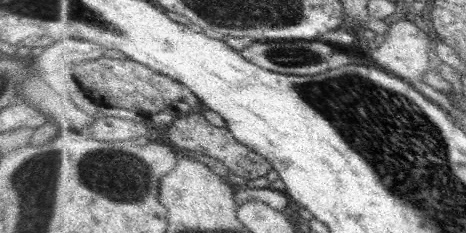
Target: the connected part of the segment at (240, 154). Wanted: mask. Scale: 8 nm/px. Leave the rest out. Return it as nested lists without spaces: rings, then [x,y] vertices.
[[[202,108],[193,109],[186,115],[177,115],[177,119],[169,128],[170,141],[176,148],[187,149],[192,152],[205,153],[209,157],[219,159],[224,165],[227,166],[231,172],[236,173],[238,176],[243,176],[247,181],[258,180],[262,176],[268,176],[272,170],[275,169],[273,164],[259,154],[251,147],[245,146],[235,138],[235,134],[226,127],[220,128],[214,126],[212,122],[207,120]]]

